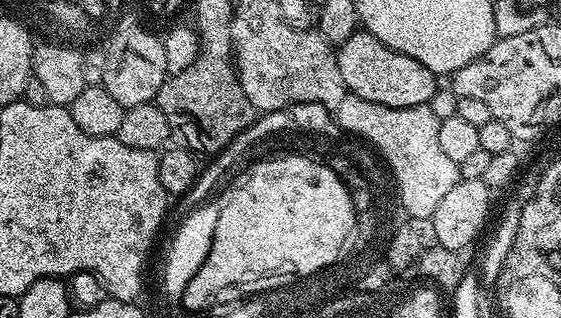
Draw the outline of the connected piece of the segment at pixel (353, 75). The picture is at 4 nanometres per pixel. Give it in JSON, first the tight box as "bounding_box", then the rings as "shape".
{"bounding_box":[336,28,437,106],"shape":[[[362,28],[351,34],[336,50],[347,91],[368,101],[388,106],[425,106],[437,93],[437,80],[419,58],[386,45],[377,34]]]}

